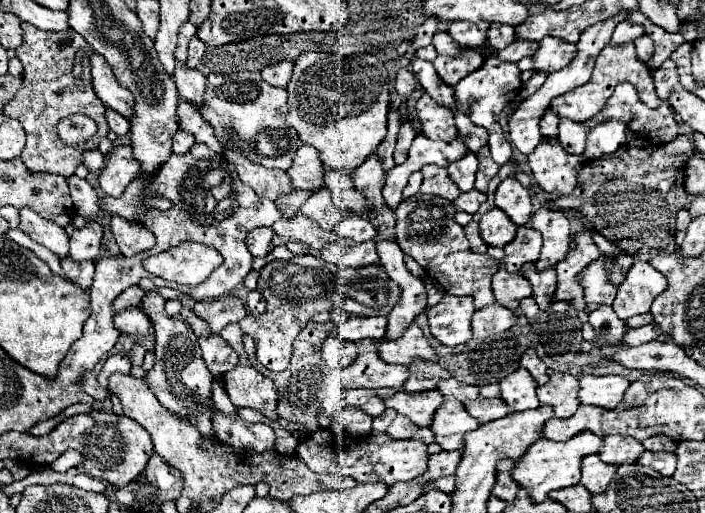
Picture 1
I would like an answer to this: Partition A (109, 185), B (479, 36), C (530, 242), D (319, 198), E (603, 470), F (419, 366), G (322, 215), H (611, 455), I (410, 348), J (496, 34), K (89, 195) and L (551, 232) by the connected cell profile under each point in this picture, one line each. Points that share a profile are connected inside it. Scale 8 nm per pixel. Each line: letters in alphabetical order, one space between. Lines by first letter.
A
B
C
D G
E
F
H
I
J
K
L

